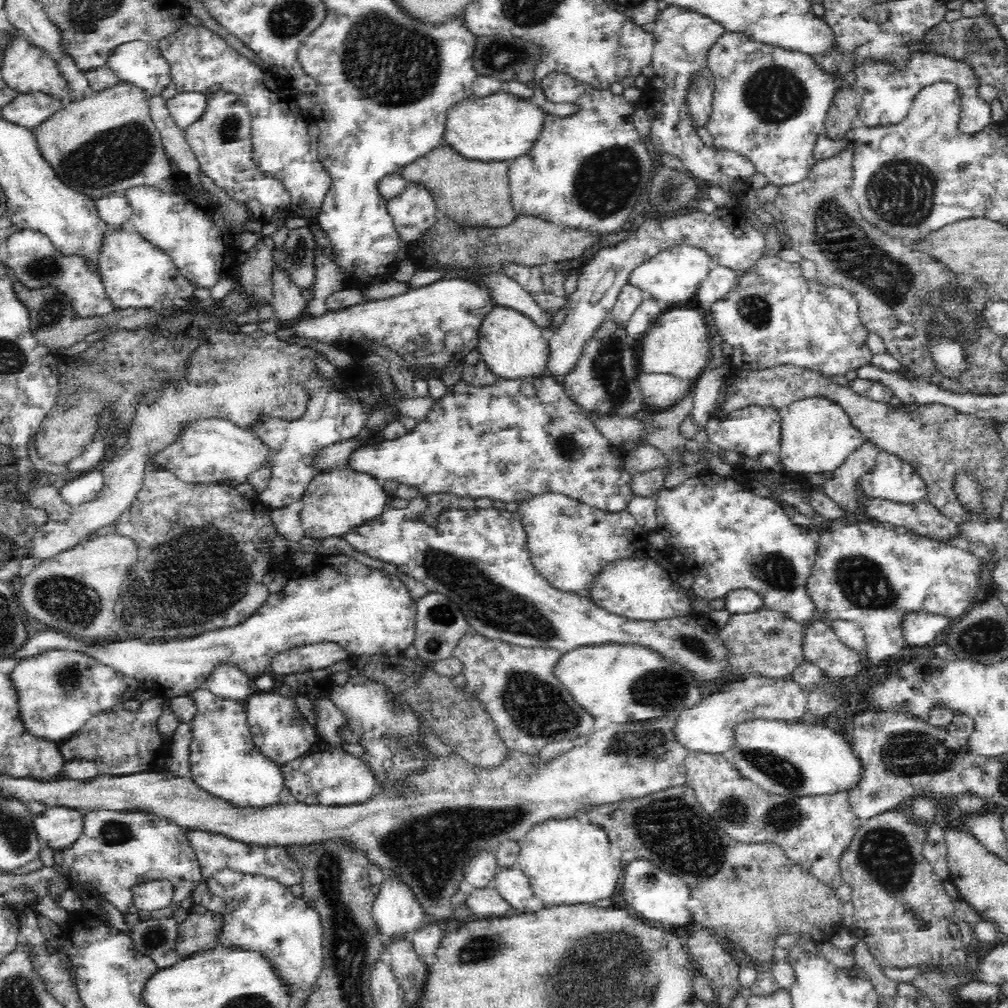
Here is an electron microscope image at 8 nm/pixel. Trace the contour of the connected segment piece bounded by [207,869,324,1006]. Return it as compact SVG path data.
M220 870L208 882L207 885L212 894L226 899L226 909L223 912L224 930L220 936L220 943L224 945L240 945L246 949L263 950L270 955L271 960L277 964L282 975L292 983L292 1006L300 1001L304 1006L311 984L315 981L317 974L323 965L324 925L322 915L312 908L302 897L294 896L289 886L284 886L266 877L252 876L238 873L233 870Z

